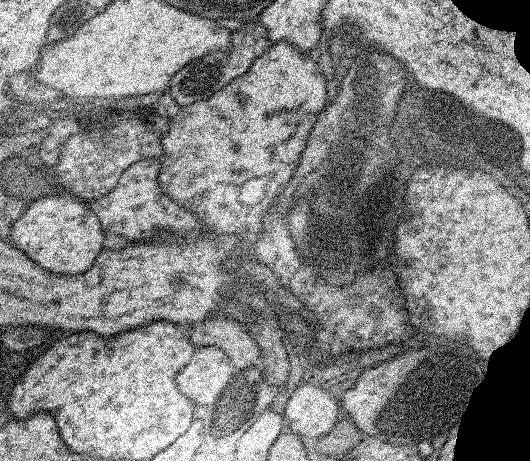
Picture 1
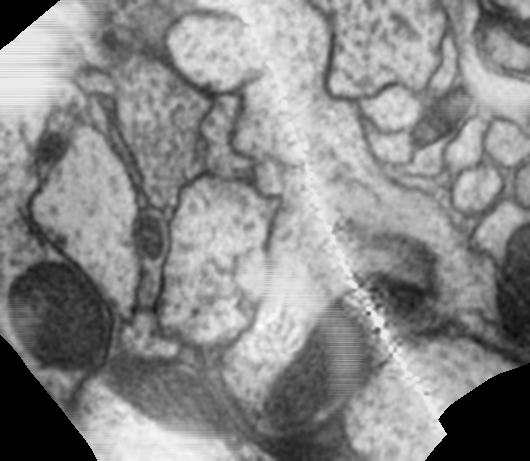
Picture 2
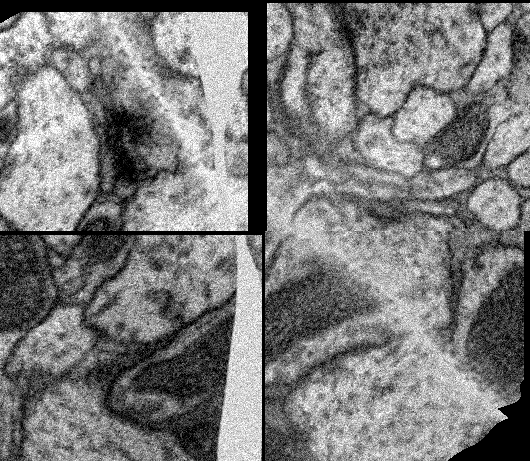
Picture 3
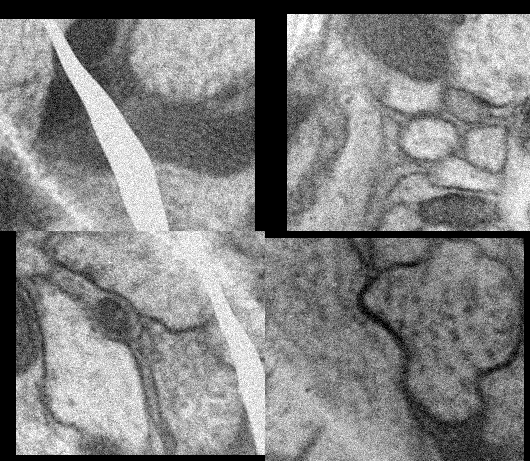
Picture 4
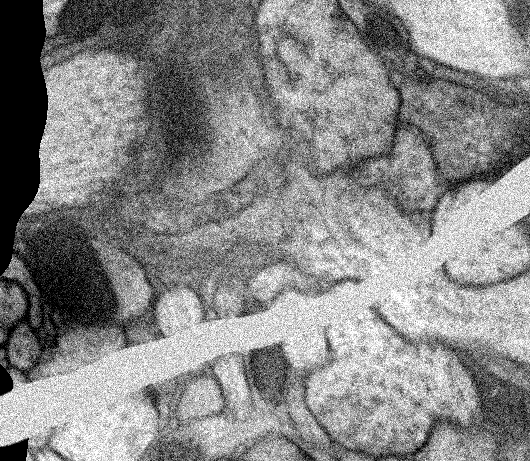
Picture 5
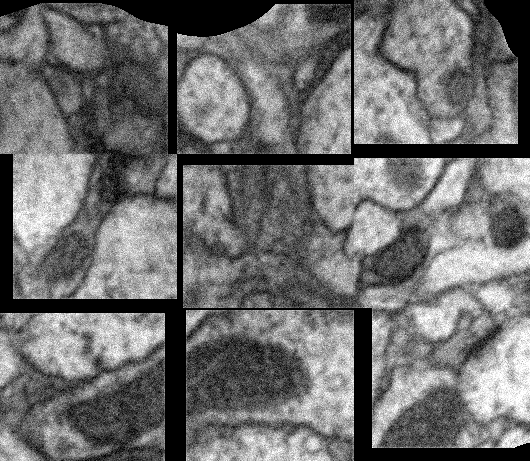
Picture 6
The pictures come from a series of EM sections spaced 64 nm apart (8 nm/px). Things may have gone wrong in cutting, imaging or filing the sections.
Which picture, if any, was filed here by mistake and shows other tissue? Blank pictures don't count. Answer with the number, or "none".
none

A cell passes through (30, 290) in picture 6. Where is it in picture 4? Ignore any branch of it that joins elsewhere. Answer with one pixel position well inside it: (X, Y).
(111, 315)

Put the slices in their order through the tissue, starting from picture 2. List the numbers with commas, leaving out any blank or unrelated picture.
2, 4, 5, 1, 3, 6

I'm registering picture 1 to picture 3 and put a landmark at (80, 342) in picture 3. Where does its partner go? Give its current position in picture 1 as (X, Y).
(306, 25)

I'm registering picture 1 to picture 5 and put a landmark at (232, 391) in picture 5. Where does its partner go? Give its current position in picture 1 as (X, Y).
(262, 440)

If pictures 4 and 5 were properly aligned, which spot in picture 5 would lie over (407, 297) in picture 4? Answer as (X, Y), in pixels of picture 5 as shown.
(359, 342)

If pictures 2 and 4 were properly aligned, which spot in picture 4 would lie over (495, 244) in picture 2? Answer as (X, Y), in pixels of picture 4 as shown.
(399, 85)

